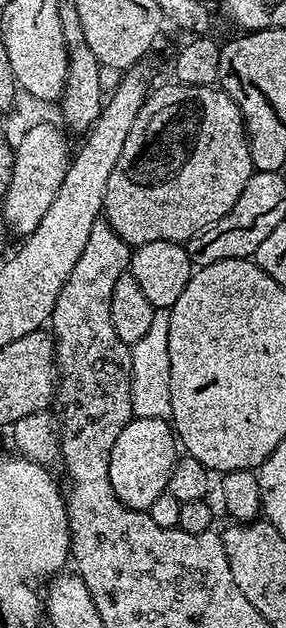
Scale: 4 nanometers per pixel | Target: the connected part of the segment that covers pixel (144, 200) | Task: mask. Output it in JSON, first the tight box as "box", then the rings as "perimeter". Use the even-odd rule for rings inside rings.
{"box":[103,85,256,248],"perimeter":[[[217,85],[213,86],[162,86],[151,93],[136,116],[136,124],[132,124],[132,132],[128,132],[128,140],[124,140],[124,149],[120,152],[120,160],[116,160],[116,168],[112,168],[112,176],[108,176],[107,194],[103,198],[104,218],[110,227],[132,248],[152,244],[153,242],[177,242],[185,244],[188,239],[208,229],[216,220],[220,220],[240,200],[240,192],[244,192],[244,184],[256,173],[250,155],[250,139],[246,136],[246,125],[242,119],[240,108]]]}

